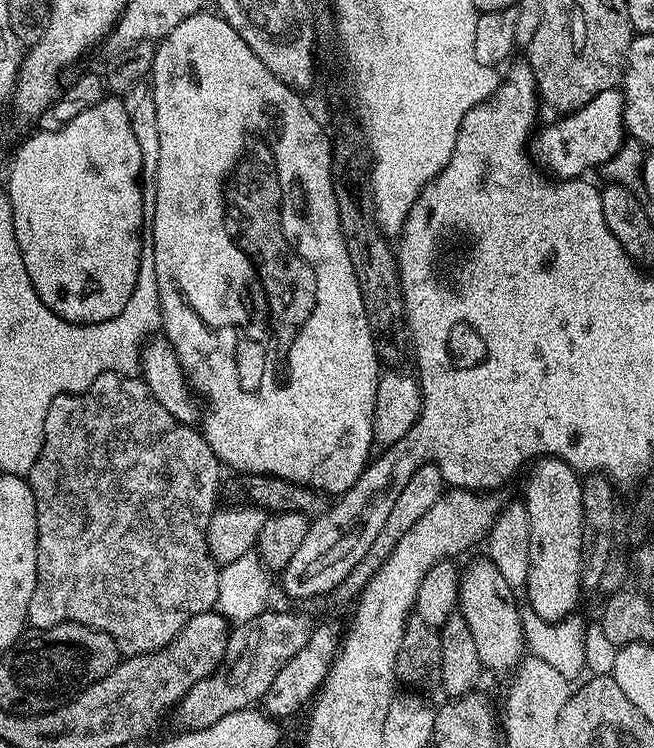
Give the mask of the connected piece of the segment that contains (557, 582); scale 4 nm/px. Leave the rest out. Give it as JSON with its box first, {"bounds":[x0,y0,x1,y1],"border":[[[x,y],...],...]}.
{"bounds":[522,456,582,620],"border":[[[544,456],[537,459],[529,468],[532,469],[528,472],[528,481],[524,484],[522,496],[522,503],[526,506],[526,514],[530,518],[530,566],[526,604],[534,610],[534,614],[538,614],[538,618],[567,620],[575,613],[572,611],[579,606],[582,596],[582,476],[557,456]]]}

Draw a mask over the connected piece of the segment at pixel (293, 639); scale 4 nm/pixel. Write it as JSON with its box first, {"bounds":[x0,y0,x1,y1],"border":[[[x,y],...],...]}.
{"bounds":[174,610,313,732],"border":[[[275,610],[258,614],[258,618],[250,618],[250,622],[245,624],[235,625],[228,633],[224,663],[211,676],[190,686],[190,690],[176,705],[174,717],[176,716],[177,722],[181,724],[179,727],[189,732],[197,732],[214,726],[214,722],[226,718],[226,714],[234,714],[243,708],[259,705],[263,701],[266,690],[270,690],[270,682],[274,682],[278,670],[282,670],[282,666],[286,666],[286,662],[290,662],[290,658],[294,658],[298,650],[302,650],[302,646],[306,646],[306,638],[310,638],[313,627],[313,621],[308,621],[300,612],[275,612]]]}

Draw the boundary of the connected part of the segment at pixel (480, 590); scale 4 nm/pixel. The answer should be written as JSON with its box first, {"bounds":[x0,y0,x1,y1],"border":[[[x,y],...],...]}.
{"bounds":[458,558,526,672],"border":[[[487,558],[476,560],[460,576],[460,602],[458,610],[470,626],[470,635],[478,649],[478,658],[485,669],[492,672],[508,672],[519,665],[526,652],[524,631],[520,621],[521,605],[516,604],[517,593],[502,578],[498,566]]]}

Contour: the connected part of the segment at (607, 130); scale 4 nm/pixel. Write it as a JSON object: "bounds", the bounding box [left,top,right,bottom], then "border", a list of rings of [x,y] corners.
{"bounds":[534,87,626,180],"border":[[[619,87],[602,90],[598,98],[590,98],[577,112],[561,115],[555,124],[539,129],[534,140],[539,163],[553,172],[553,177],[570,180],[583,177],[595,164],[604,164],[620,152],[626,141],[624,126],[624,94]]]}

